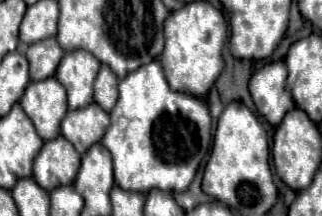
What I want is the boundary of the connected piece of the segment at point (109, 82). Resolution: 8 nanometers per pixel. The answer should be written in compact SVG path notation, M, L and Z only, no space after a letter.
M101 65L99 77L95 79L95 103L103 105L103 109L111 111L119 97L117 85L119 85L119 79L115 77L115 73L107 65Z

